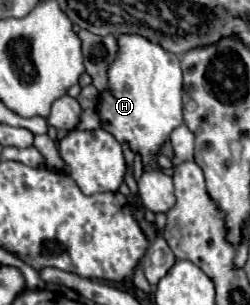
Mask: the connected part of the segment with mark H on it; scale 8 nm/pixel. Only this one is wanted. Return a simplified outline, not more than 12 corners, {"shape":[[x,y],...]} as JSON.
{"shape":[[119,35],[101,127],[141,155],[143,205],[167,213],[157,163],[183,123],[179,57]]}

